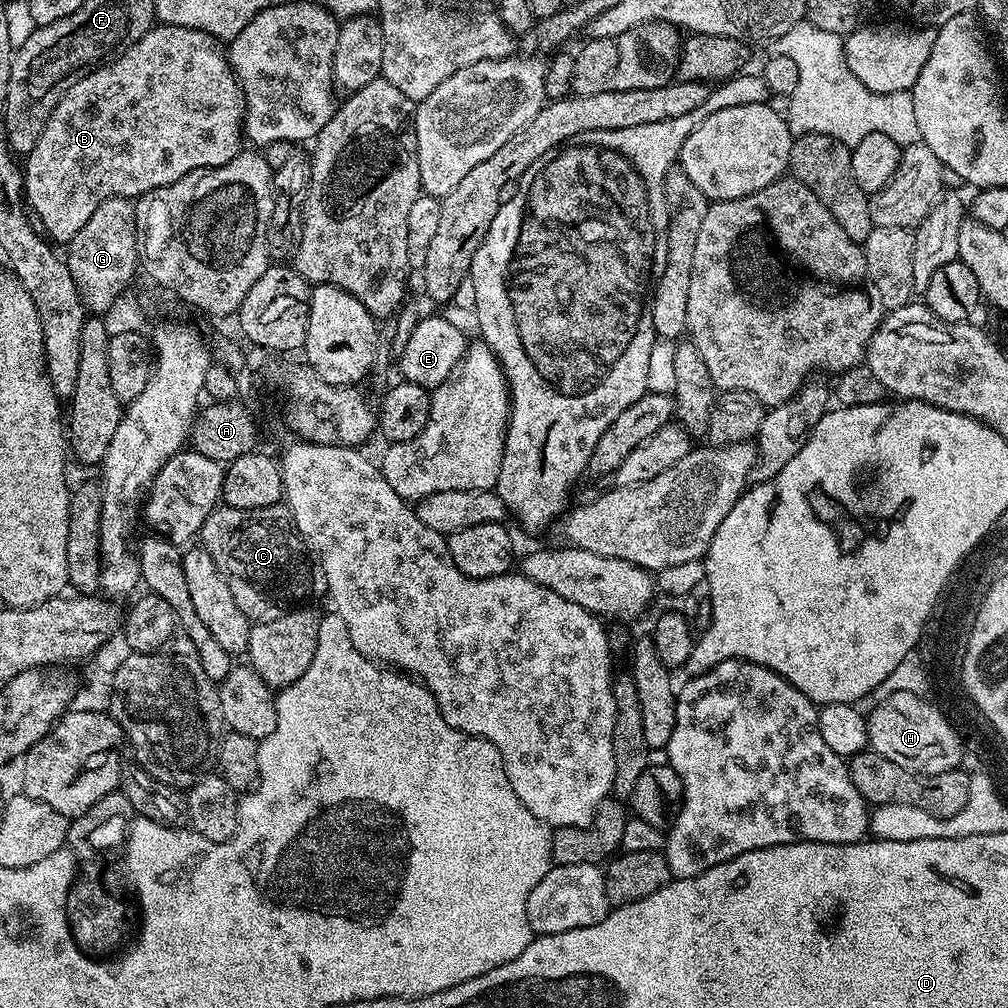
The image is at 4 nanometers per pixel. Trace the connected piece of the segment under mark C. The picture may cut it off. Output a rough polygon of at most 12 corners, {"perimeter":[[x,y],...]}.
{"perimeter":[[221,503],[199,543],[238,610],[272,619],[328,591],[287,507]]}

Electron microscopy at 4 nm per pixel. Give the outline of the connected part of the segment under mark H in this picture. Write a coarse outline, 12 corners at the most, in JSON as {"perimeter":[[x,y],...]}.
{"perimeter":[[890,694],[867,717],[871,751],[929,776],[953,771],[960,736]]}

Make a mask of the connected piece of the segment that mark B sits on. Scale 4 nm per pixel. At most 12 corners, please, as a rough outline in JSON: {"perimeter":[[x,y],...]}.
{"perimeter":[[157,23],[66,90],[23,161],[67,242],[242,151],[221,41]]}

